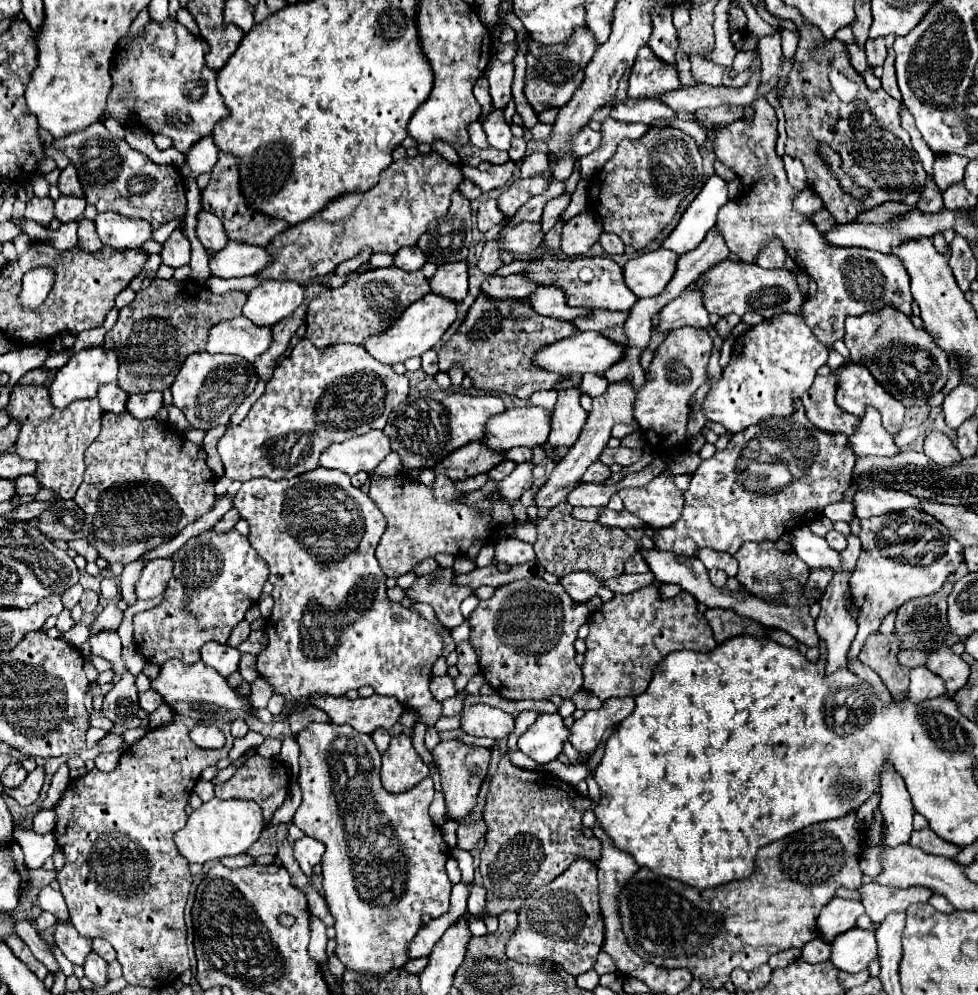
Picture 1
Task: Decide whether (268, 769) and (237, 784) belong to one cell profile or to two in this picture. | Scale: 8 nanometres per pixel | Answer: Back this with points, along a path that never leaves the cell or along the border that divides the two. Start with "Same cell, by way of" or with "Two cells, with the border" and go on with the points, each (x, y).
Same cell, by way of (252, 783)

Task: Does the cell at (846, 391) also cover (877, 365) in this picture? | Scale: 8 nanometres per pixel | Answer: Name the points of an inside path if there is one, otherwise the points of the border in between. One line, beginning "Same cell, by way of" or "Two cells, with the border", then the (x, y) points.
Two cells, with the border (850, 359), (863, 364), (871, 372), (873, 378), (893, 398), (896, 398), (903, 406), (906, 406), (906, 409)

